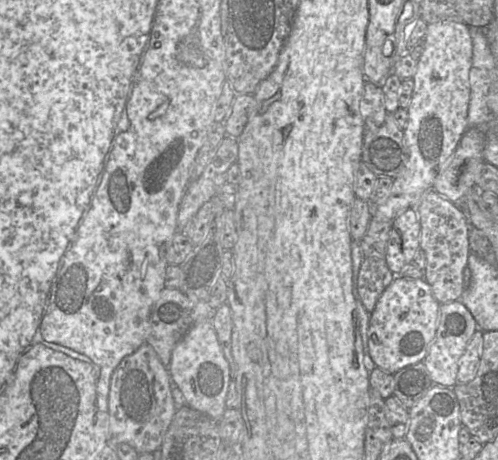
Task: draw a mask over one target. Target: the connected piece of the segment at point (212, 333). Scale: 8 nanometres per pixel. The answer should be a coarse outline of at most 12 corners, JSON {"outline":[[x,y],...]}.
{"outline":[[211,319],[177,343],[168,370],[189,407],[215,420],[232,370]]}

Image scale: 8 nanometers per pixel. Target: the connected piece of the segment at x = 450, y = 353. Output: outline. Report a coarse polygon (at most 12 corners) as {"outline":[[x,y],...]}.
{"outline":[[459,300],[440,305],[423,363],[436,385],[457,384],[459,362],[478,330]]}

